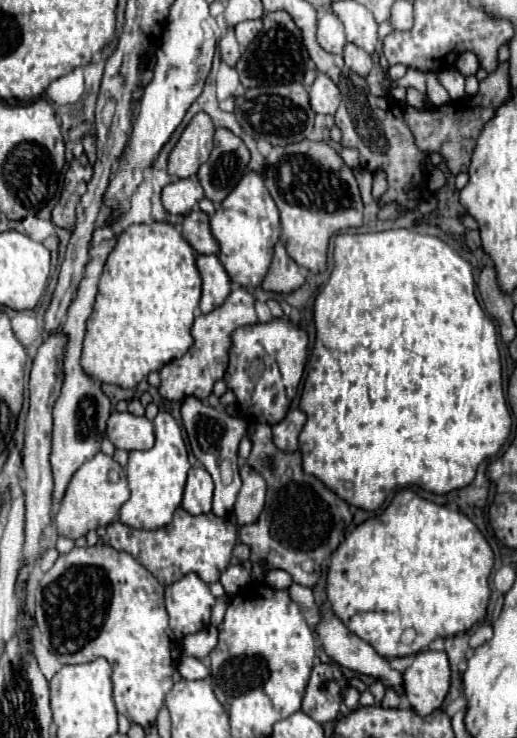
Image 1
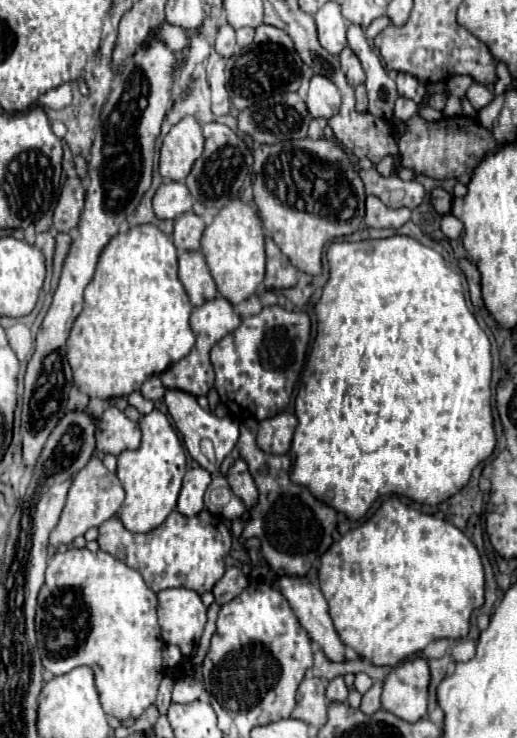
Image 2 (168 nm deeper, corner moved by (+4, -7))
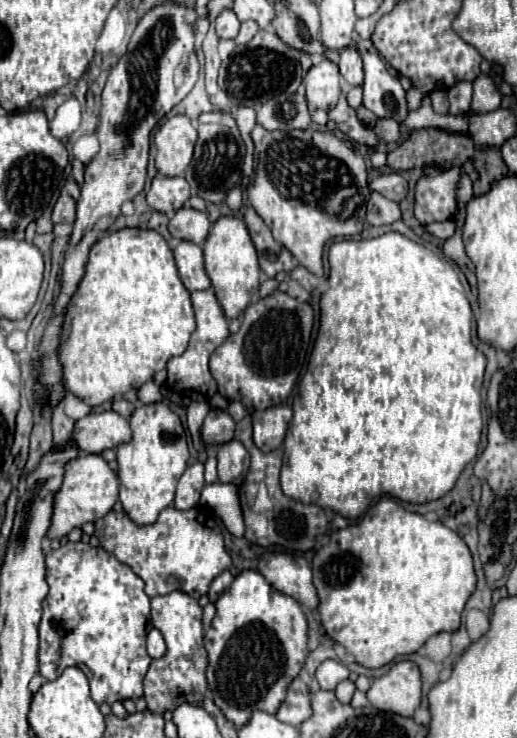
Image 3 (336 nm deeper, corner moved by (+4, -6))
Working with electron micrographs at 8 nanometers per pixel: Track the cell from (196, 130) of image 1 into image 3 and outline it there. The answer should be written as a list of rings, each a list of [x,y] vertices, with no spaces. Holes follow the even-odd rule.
[[[173,116],[155,132],[155,166],[163,176],[181,176],[193,158],[197,130],[187,116]]]

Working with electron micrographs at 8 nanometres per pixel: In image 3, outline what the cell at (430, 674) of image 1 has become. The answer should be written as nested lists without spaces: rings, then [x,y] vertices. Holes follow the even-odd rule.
[[[409,660],[393,664],[385,676],[371,684],[367,698],[377,710],[413,716],[421,702],[421,674],[417,664]]]

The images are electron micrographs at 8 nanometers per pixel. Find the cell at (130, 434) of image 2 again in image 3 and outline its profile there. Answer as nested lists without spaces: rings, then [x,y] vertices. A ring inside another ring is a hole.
[[[113,410],[101,414],[89,414],[75,422],[73,430],[75,446],[87,454],[101,454],[107,448],[115,448],[121,442],[131,440],[129,422]]]

